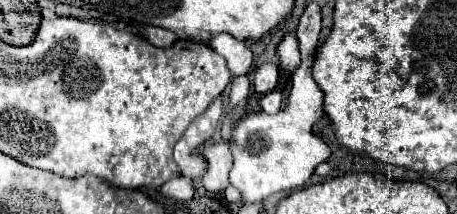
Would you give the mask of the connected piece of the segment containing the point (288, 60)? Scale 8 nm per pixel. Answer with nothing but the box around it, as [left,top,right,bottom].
[277,35,299,75]

